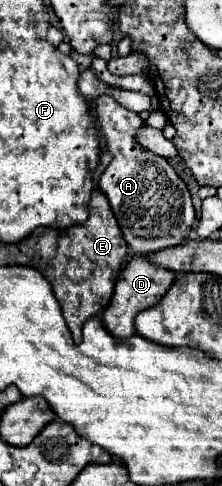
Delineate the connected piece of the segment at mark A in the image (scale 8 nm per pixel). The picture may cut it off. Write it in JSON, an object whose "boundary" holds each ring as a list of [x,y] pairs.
{"boundary":[[[110,94],[98,96],[94,114],[100,132],[104,134],[106,150],[112,154],[112,162],[100,176],[98,186],[108,196],[128,246],[138,254],[152,254],[168,246],[182,244],[188,238],[196,218],[192,198],[168,160],[136,142],[136,132],[138,128],[144,128],[146,122],[136,112],[124,110]]]}

